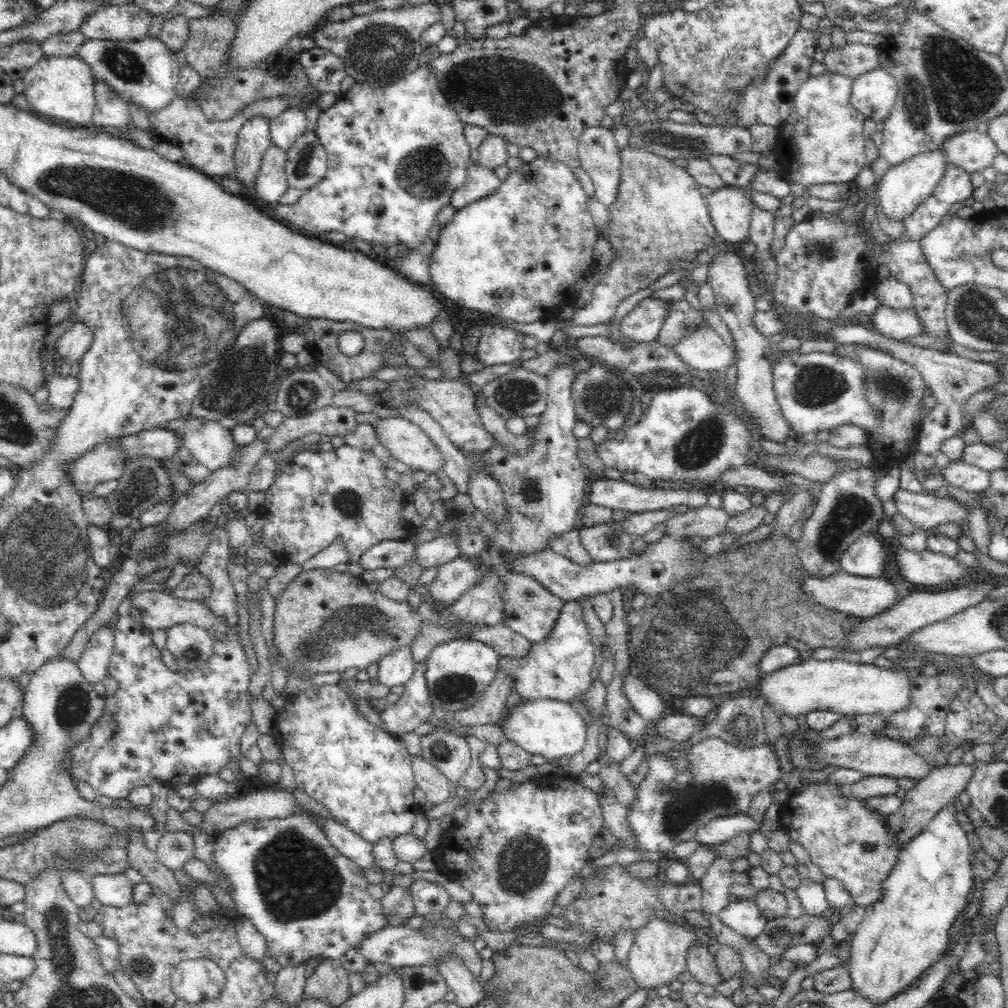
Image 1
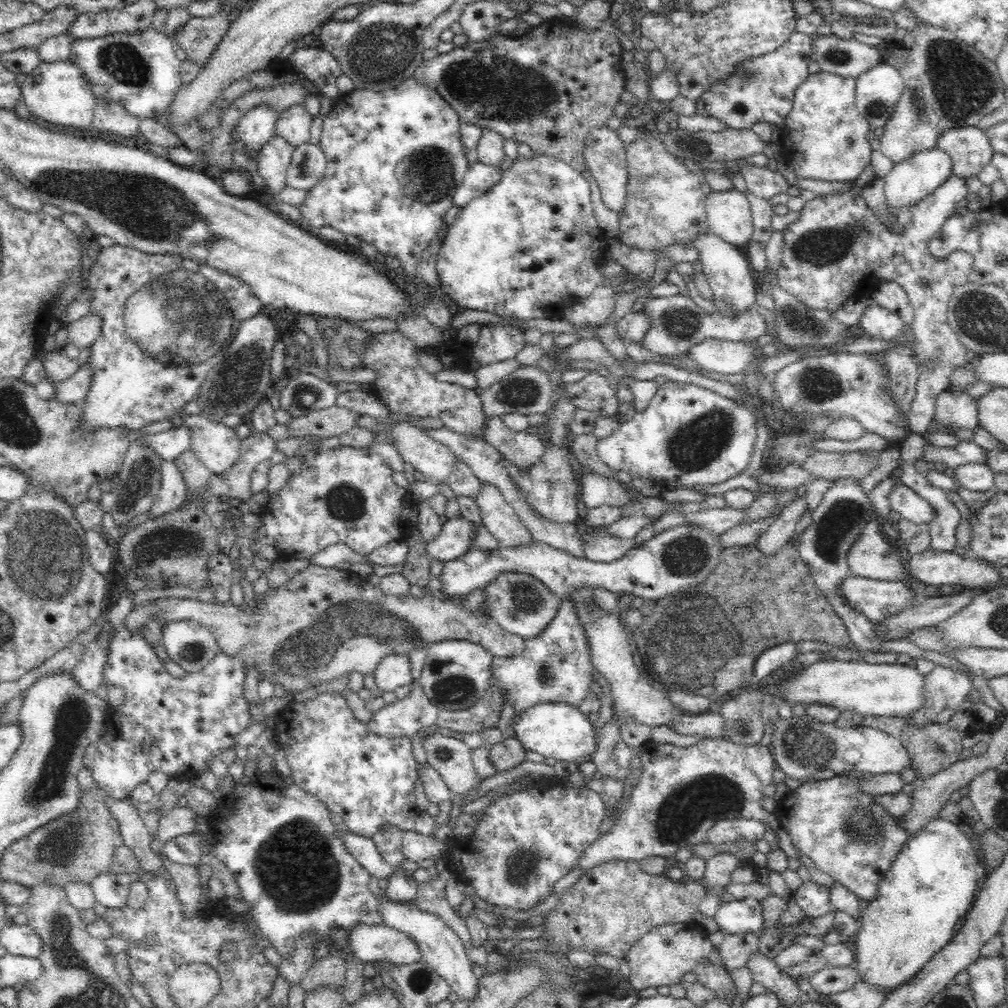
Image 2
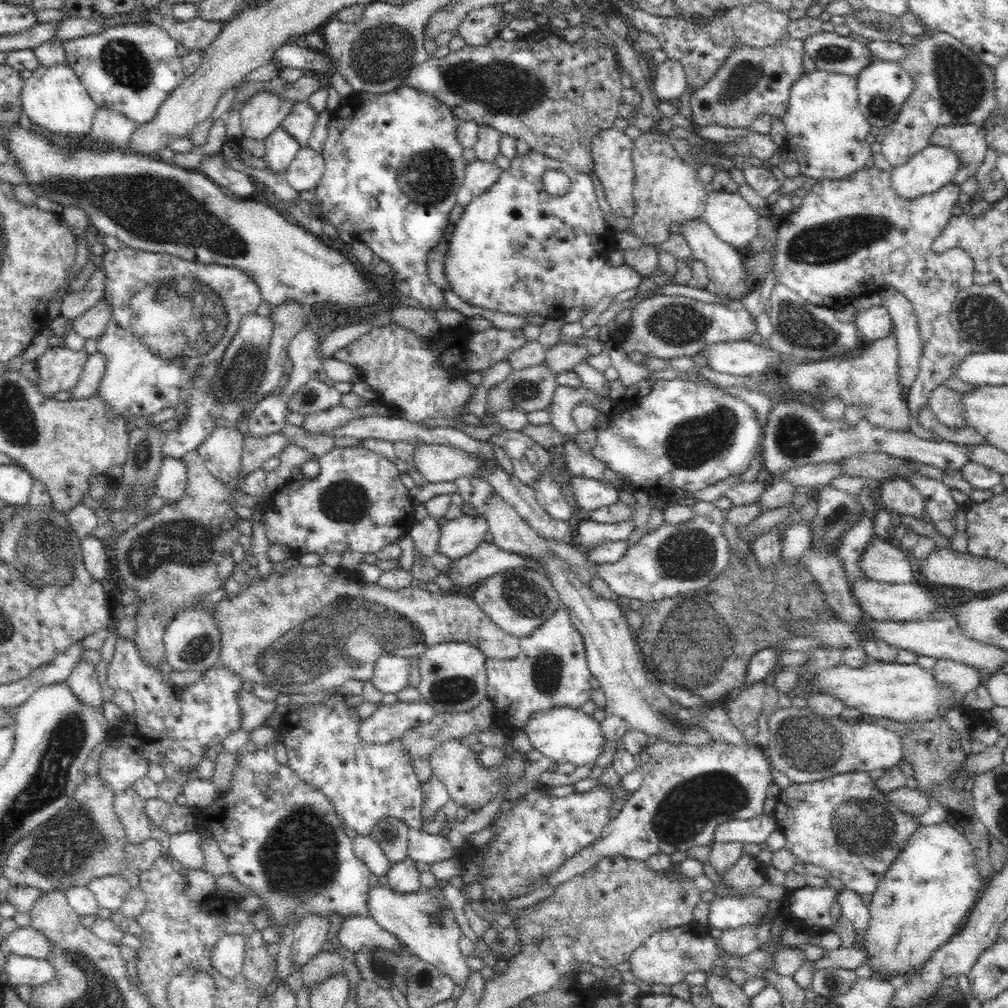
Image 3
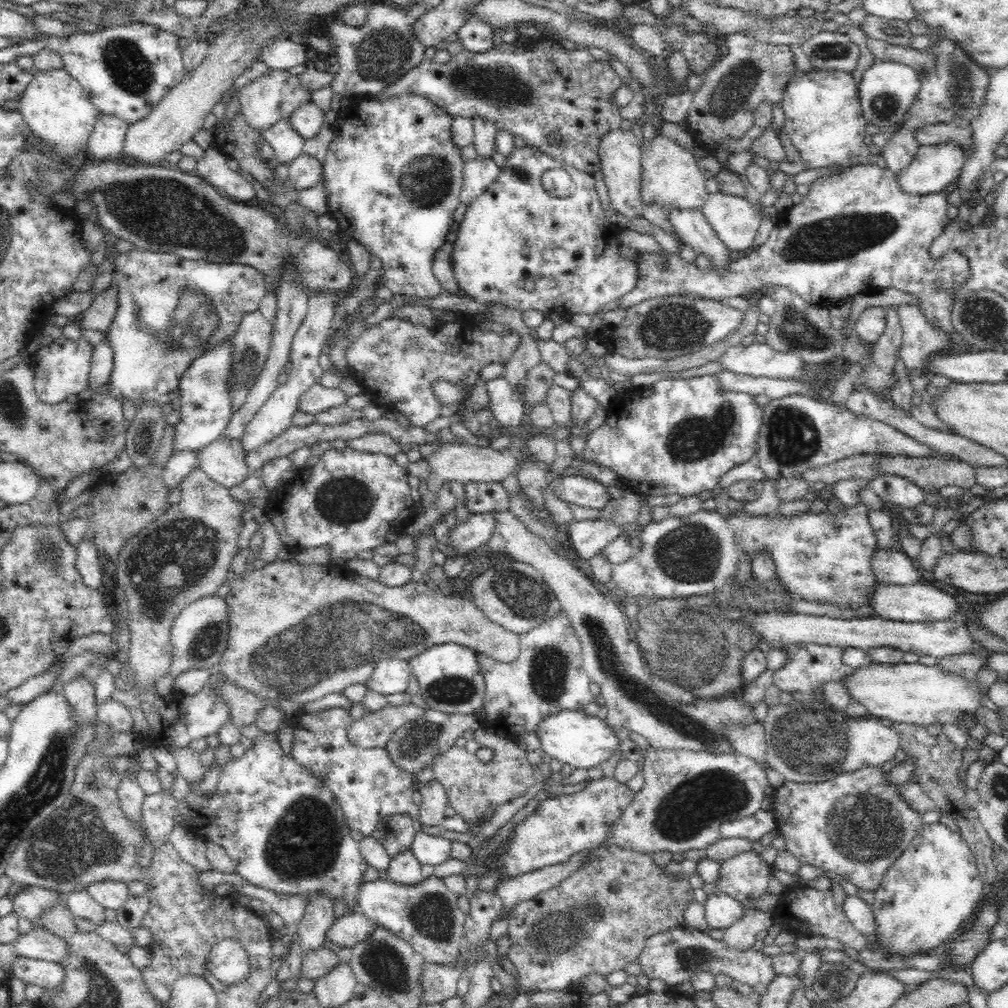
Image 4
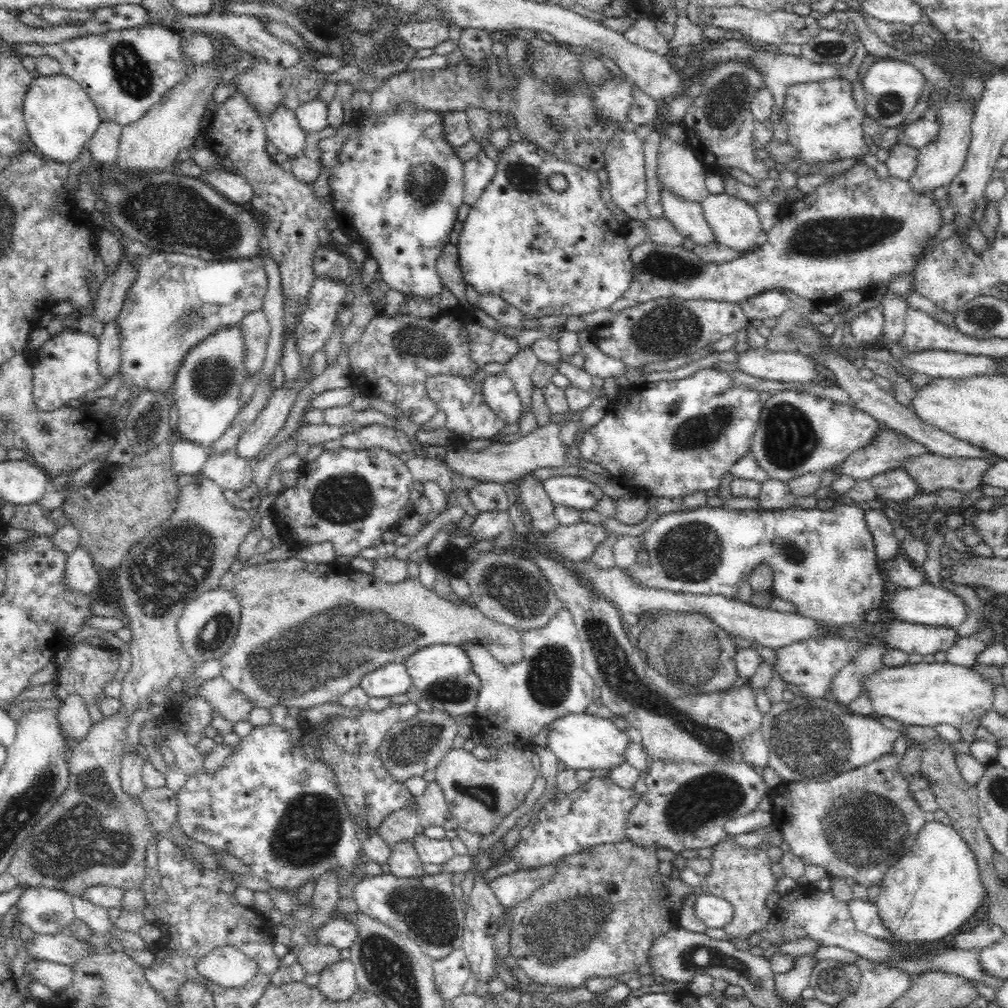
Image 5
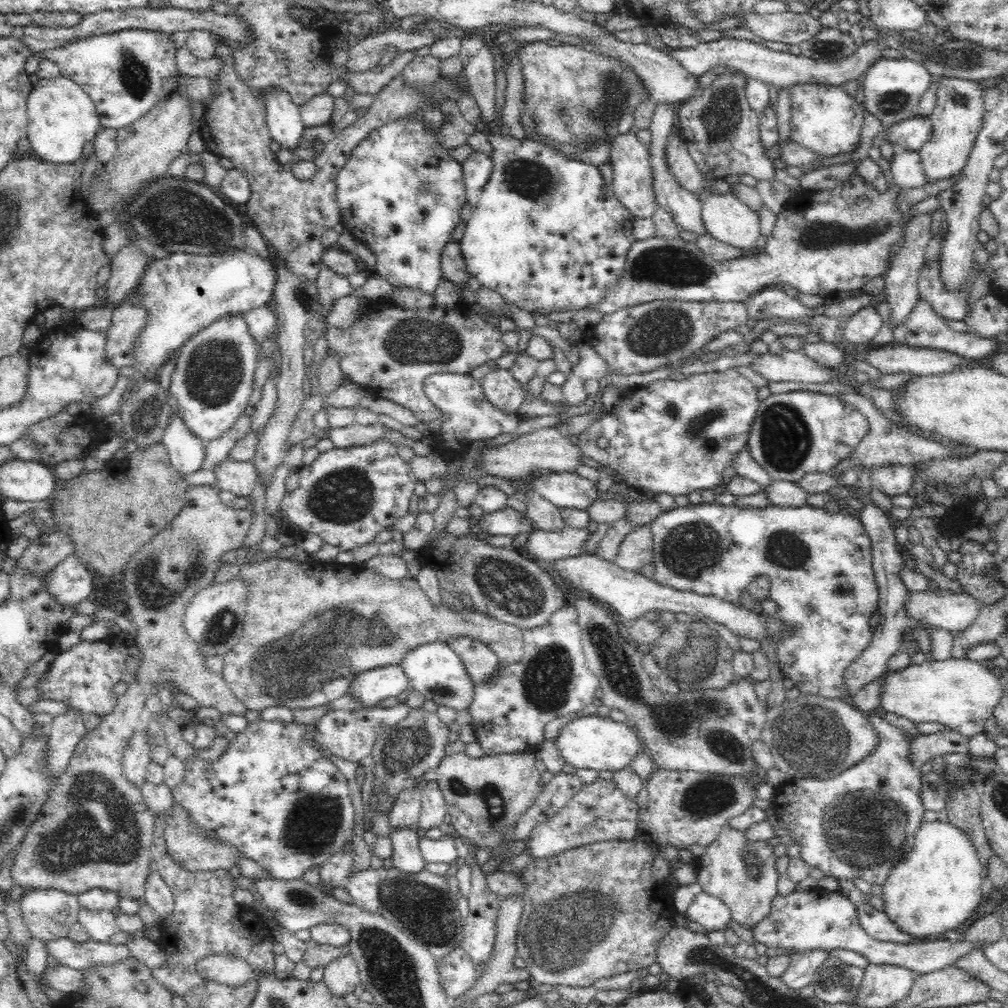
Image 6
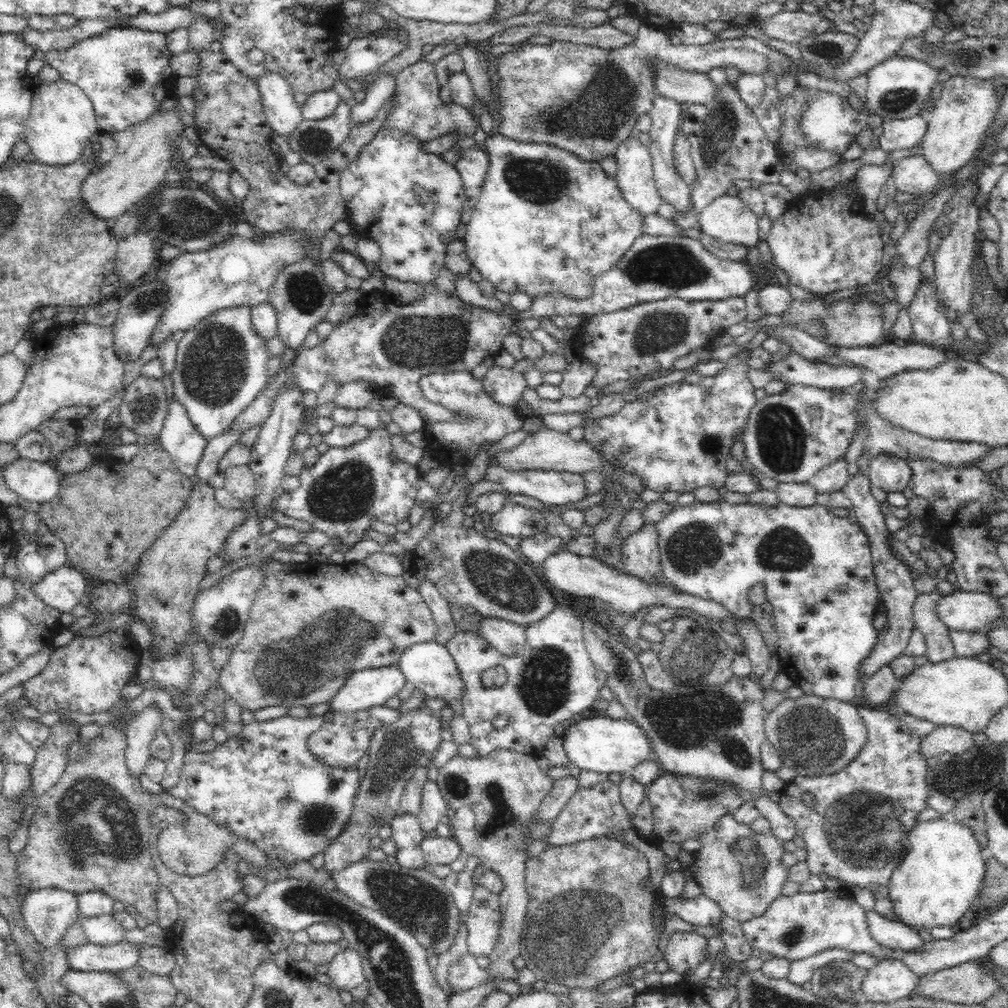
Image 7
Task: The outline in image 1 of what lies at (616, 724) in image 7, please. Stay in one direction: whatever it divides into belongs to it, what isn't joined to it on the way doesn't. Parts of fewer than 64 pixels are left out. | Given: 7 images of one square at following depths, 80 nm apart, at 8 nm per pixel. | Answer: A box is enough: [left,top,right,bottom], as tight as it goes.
[503,700,586,760]

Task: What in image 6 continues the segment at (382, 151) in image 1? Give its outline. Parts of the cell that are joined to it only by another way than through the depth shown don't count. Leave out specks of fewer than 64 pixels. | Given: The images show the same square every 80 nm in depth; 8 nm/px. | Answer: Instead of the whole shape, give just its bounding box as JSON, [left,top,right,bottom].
[336,119,467,296]

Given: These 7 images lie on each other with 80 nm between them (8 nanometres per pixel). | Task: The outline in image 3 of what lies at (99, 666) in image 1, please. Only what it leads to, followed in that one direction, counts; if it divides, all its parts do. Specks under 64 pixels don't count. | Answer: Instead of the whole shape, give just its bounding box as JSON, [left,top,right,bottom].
[64,663,103,710]

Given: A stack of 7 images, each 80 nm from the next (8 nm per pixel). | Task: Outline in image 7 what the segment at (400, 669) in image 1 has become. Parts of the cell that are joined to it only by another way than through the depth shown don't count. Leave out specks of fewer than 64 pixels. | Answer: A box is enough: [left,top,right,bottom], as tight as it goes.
[327,665,405,714]

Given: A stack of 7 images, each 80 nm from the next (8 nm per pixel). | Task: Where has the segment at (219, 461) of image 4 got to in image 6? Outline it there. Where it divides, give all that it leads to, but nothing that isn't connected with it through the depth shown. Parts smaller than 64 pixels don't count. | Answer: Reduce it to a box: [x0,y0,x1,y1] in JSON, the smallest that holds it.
[213,459,257,497]

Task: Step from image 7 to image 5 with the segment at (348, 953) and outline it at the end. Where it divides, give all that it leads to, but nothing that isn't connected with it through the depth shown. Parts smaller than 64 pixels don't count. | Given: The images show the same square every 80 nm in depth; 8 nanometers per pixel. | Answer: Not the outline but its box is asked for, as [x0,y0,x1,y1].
[317,959,356,1000]

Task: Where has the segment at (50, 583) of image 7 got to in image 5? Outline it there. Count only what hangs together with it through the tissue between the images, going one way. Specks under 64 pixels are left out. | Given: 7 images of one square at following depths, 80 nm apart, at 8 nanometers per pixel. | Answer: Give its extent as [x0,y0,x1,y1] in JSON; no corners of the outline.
[62,547,100,595]

